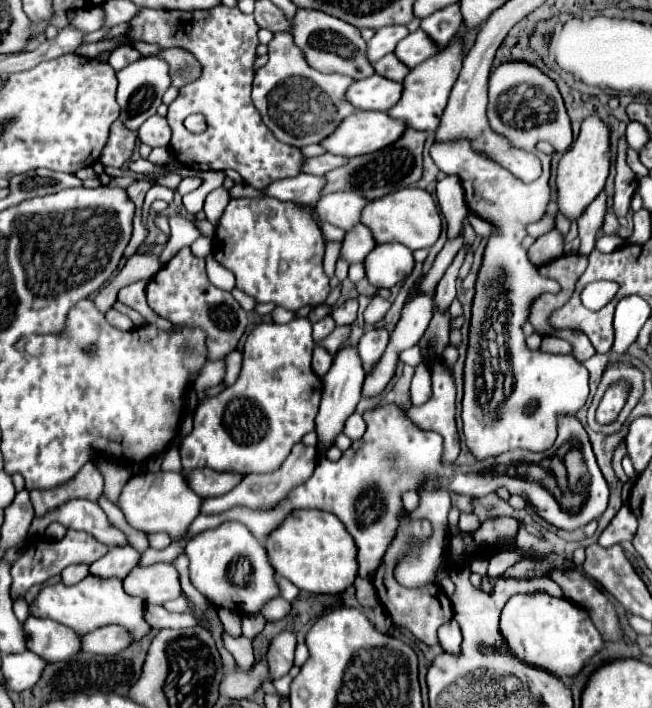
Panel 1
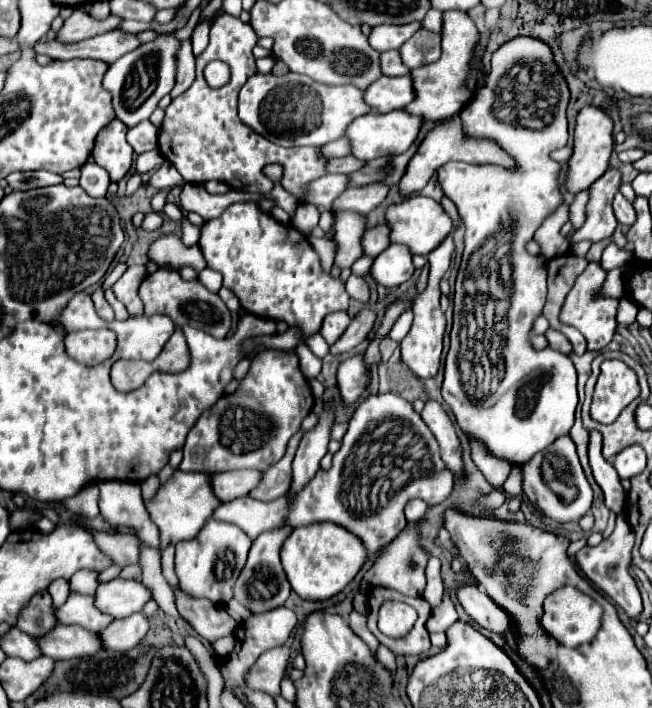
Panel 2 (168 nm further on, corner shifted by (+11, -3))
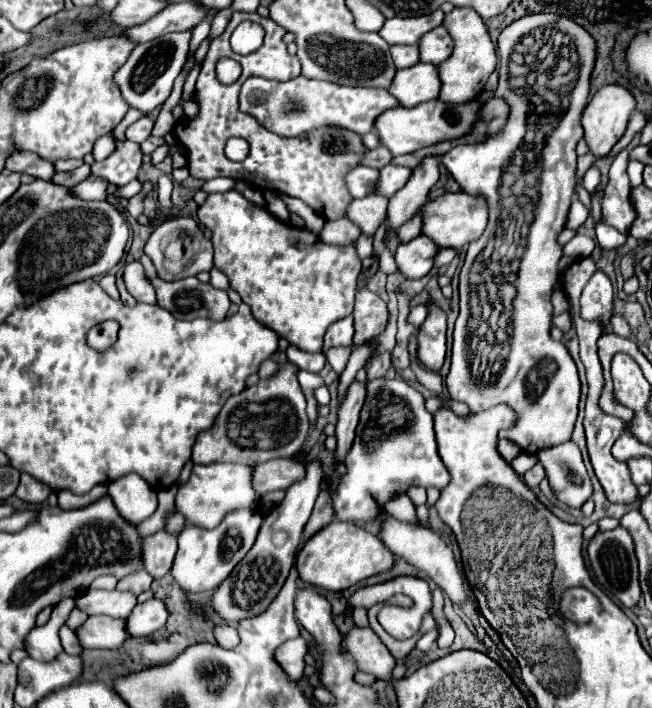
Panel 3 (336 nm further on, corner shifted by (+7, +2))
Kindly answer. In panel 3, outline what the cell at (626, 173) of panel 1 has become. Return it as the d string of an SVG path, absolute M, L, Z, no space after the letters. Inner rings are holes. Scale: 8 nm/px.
M620 151L610 167L610 181L602 195L602 223L616 227L620 233L628 233L634 221L634 207L630 203L630 179L626 173L628 151Z

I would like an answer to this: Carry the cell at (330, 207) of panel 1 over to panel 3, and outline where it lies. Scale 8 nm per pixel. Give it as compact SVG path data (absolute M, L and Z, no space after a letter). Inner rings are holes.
M392 163L386 165L384 169L380 169L380 181L378 181L376 193L384 195L384 197L392 197L398 189L402 189L406 185L410 175L412 175L412 169L408 169L408 167L392 165Z

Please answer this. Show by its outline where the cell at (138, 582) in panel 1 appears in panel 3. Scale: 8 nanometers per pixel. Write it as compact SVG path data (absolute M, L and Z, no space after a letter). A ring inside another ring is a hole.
M88 589L76 597L76 607L86 615L110 615L118 619L126 619L136 605L136 597L132 593L122 591L100 591Z

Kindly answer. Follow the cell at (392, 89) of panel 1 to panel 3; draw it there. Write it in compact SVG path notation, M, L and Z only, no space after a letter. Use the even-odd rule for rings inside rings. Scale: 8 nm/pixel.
M416 63L408 69L400 69L392 81L390 93L404 107L414 107L424 101L438 99L440 95L438 67L432 63Z

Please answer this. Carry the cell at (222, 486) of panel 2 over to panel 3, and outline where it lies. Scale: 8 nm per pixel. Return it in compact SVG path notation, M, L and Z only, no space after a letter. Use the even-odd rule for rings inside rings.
M272 459L264 465L256 465L254 489L264 495L276 489L288 489L292 483L300 481L306 473L306 461L300 459Z

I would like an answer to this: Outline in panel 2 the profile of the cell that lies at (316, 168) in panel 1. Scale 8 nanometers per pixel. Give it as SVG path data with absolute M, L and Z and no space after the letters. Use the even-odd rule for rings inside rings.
M344 156L344 158L330 158L328 162L326 162L326 170L328 172L336 172L336 174L350 174L350 172L354 172L354 170L358 170L358 168L362 168L362 160L358 160L358 158L354 158L354 156Z

